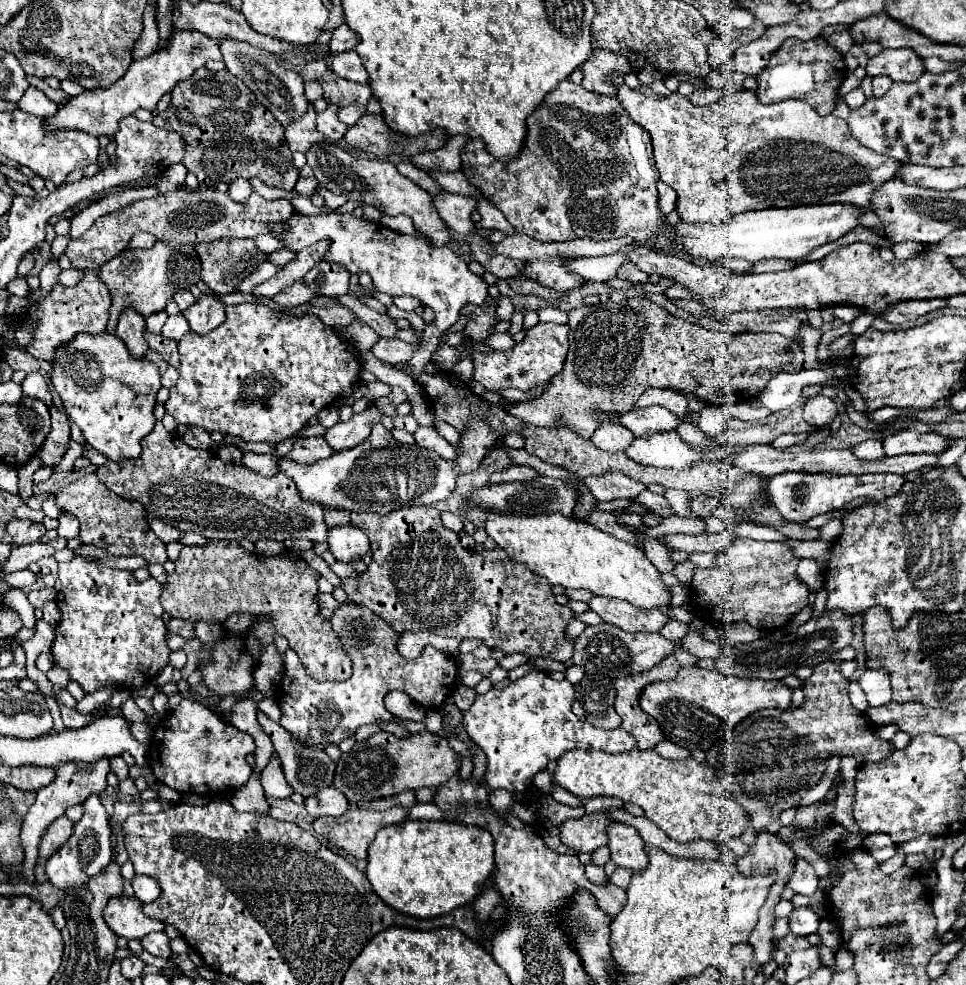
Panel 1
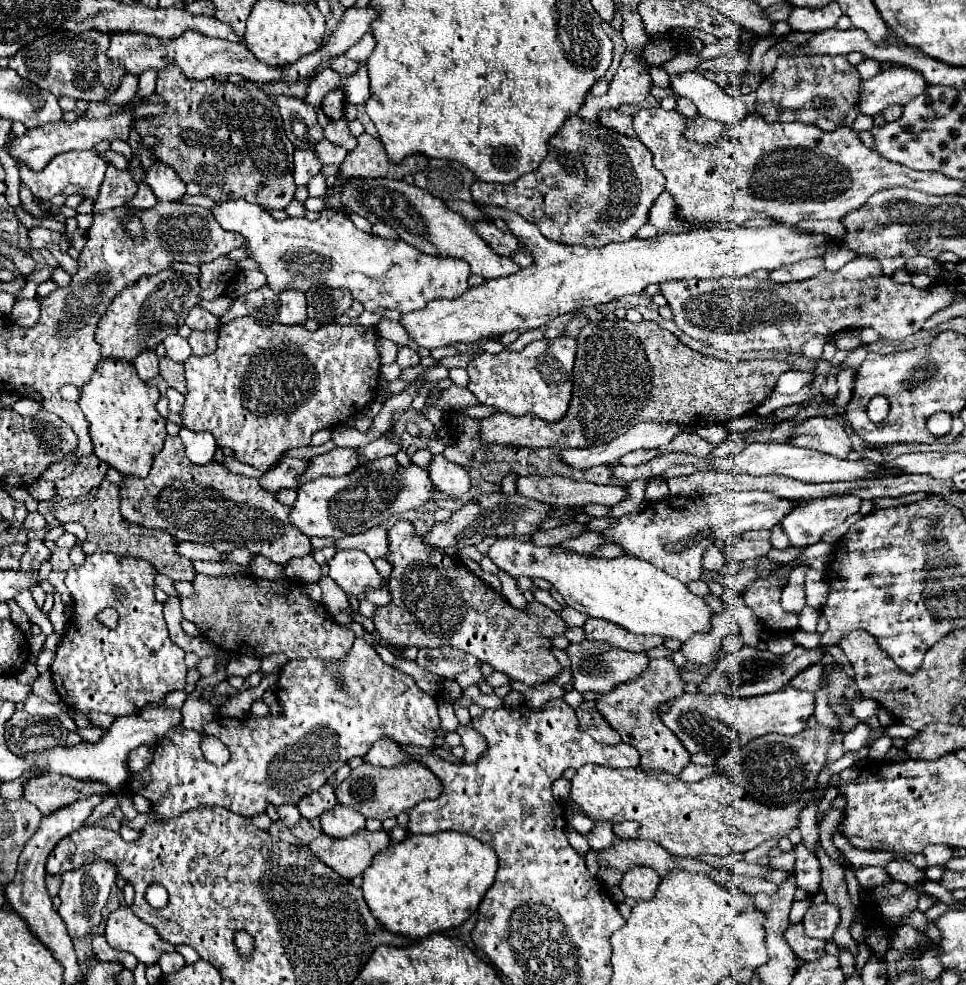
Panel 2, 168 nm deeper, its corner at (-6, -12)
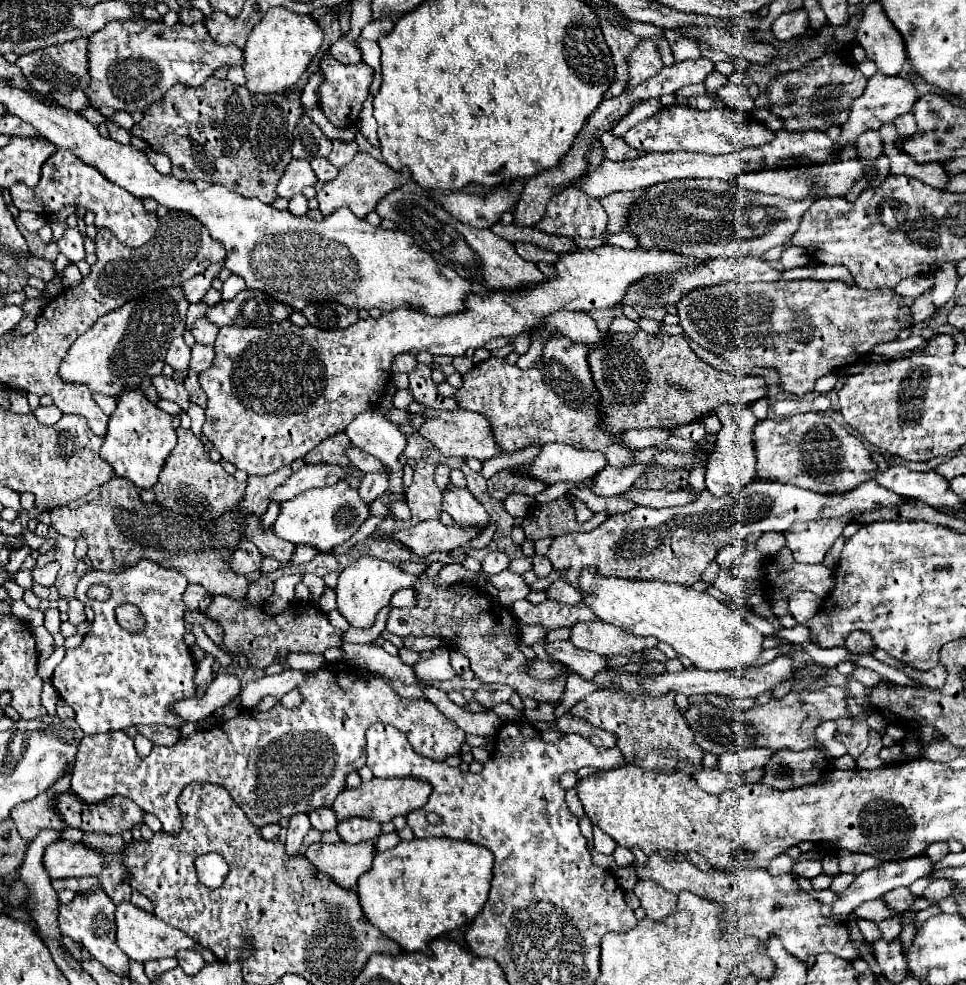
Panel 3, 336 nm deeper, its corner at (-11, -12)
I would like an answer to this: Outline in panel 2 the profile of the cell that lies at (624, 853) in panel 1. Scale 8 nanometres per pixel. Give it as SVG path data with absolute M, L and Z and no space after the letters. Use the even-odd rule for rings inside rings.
M634 867L624 875L620 889L624 891L626 897L632 897L632 899L652 899L658 885L660 885L660 877L654 869Z

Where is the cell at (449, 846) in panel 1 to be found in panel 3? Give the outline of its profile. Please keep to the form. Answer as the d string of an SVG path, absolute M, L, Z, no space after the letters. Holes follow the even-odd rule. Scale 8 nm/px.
M429 837L401 841L395 849L375 855L369 873L359 877L359 903L367 919L405 951L425 951L427 945L461 925L469 925L483 909L491 879L493 853L477 843Z

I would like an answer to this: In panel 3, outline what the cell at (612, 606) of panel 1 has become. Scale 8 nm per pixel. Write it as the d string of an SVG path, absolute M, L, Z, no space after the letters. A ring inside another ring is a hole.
M587 621L571 629L571 643L599 655L631 655L655 647L659 641L655 637L635 637L603 621Z

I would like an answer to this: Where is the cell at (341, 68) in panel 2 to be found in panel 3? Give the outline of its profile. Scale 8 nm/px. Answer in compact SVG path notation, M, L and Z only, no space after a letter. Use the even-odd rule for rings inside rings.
M339 39L331 45L331 57L335 57L337 61L341 61L343 65L355 65L361 63L361 51L357 47L353 47L351 43Z

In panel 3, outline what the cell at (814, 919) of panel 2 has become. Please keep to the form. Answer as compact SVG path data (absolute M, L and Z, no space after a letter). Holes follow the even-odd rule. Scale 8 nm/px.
M911 857L907 861L893 861L885 863L879 869L865 871L855 877L855 881L839 895L839 899L831 905L831 919L847 917L857 905L863 901L879 899L887 891L901 887L901 885L911 885L915 879L929 875L931 873L931 859L927 857Z

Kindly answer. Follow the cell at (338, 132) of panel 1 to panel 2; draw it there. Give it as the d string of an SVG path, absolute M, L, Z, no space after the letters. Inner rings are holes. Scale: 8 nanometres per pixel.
M324 139L314 147L314 155L318 157L318 161L322 165L340 165L346 157L346 149L336 147L336 145L332 145L330 141Z

